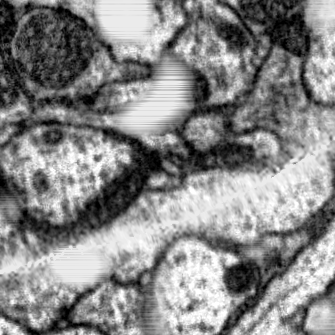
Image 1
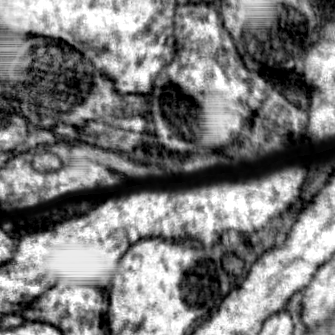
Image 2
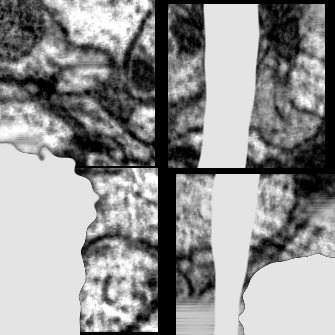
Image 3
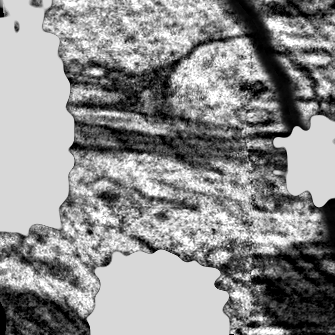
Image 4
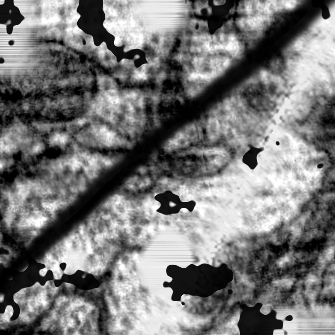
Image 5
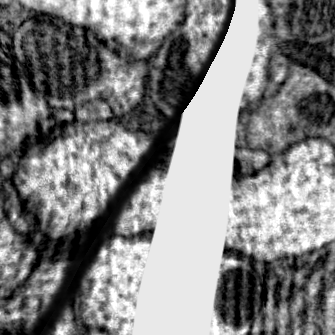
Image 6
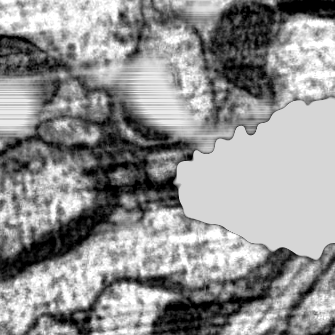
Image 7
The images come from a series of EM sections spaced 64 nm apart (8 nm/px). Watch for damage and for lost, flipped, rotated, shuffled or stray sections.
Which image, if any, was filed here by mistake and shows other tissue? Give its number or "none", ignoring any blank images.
4

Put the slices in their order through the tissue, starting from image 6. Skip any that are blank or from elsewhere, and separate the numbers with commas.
6, 5, 7, 2, 1, 3

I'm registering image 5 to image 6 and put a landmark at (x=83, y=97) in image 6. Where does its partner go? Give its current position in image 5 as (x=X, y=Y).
(x=80, y=122)

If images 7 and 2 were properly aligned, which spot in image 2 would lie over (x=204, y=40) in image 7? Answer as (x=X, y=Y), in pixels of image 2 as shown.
(x=237, y=33)

